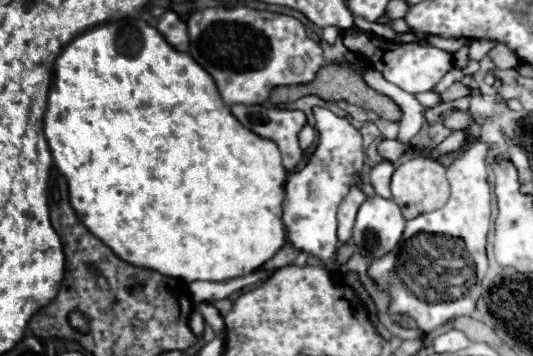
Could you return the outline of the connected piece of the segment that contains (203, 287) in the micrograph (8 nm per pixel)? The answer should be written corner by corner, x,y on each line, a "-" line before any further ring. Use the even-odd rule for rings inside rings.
254,271
250,275
244,275
244,277
236,277
236,279
230,279
230,281
222,281
222,283
212,283
212,281
194,281
188,285
190,293
192,293
192,299
194,303
212,303
212,301
218,301
218,299
226,299
228,295
248,287
248,285
254,285
256,281
264,279
266,277
266,271

